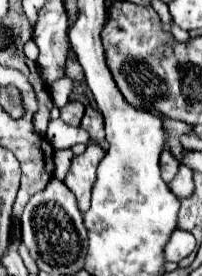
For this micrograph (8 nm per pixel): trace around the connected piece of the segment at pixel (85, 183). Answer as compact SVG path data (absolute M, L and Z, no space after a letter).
M89 143L87 151L83 155L79 155L79 157L73 157L73 161L71 161L71 169L69 169L67 177L65 177L65 185L75 195L81 213L89 211L91 189L93 189L95 179L97 179L95 171L97 171L97 165L103 159L103 155L105 155L105 151L99 145Z

